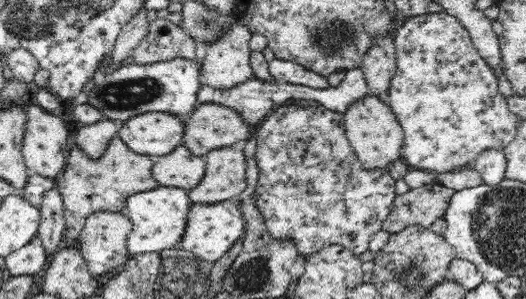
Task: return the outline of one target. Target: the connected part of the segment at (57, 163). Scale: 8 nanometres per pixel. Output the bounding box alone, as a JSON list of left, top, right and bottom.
[22,99,68,179]

